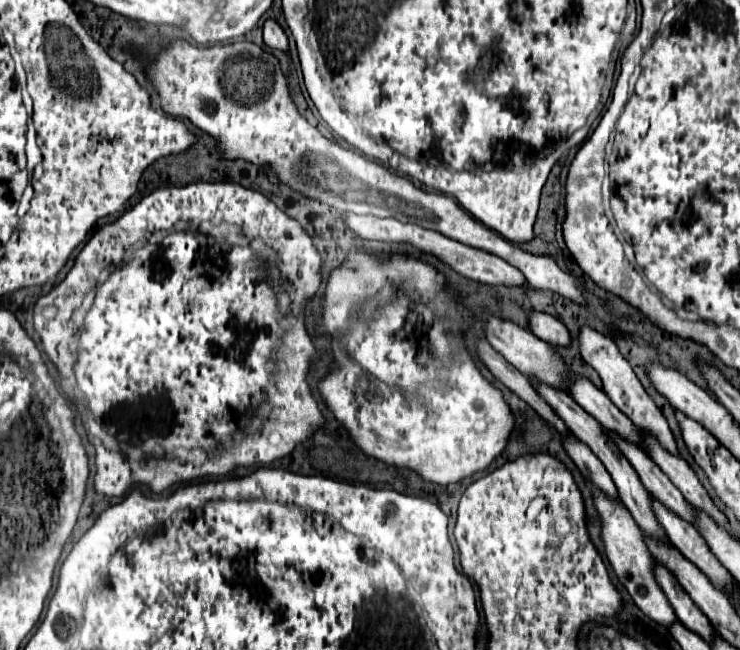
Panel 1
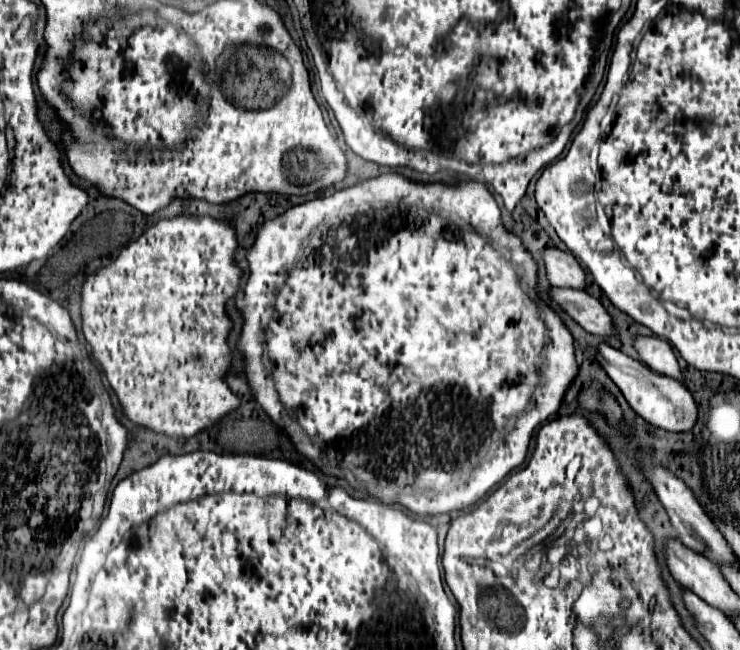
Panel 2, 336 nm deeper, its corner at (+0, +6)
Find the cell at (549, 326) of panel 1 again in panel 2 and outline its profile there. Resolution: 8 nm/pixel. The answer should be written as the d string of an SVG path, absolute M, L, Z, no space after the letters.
M607 343L597 345L597 363L609 375L609 379L621 389L631 409L653 427L667 429L667 431L689 431L695 425L697 405L691 393L679 381L651 371L641 361L627 357L625 353L621 353L619 349L613 349Z

